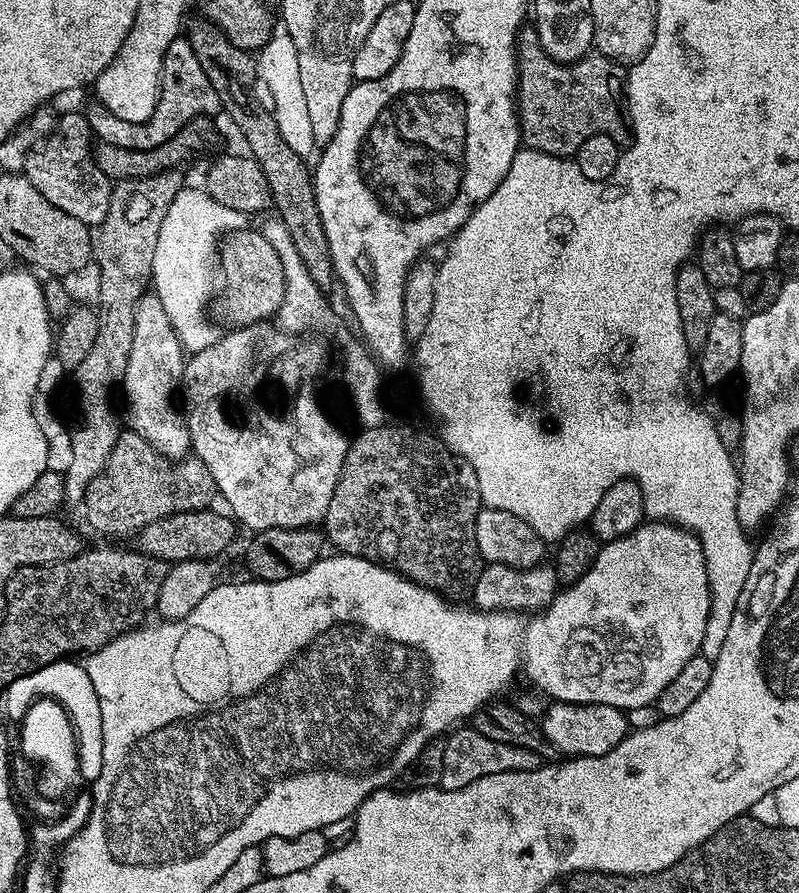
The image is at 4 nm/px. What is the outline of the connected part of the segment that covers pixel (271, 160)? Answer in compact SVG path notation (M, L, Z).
M236 108L232 116L248 143L247 151L266 174L268 188L272 191L271 207L276 208L280 215L277 216L279 223L284 224L286 230L290 230L290 238L294 241L294 247L298 249L298 255L306 265L306 270L310 272L310 278L321 290L327 289L327 284L334 280L332 255L328 253L322 208L318 203L318 193L312 187L309 165L308 168L304 165L307 164L305 157L286 146L276 125L276 117L271 111L251 112L248 108Z

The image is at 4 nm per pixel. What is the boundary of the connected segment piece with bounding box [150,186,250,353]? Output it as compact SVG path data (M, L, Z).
M191 186L180 189L174 202L170 202L170 210L166 210L166 218L162 218L150 284L162 306L166 306L166 318L170 318L181 346L189 353L206 348L206 338L218 338L218 328L208 324L208 316L204 313L212 300L216 280L218 284L218 241L225 233L249 227L248 220L245 213L214 202L203 187Z

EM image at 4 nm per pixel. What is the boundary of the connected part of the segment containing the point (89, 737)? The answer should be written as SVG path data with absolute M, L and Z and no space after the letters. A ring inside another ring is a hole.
M72 658L56 660L38 671L16 679L4 690L4 708L7 716L14 724L18 724L25 718L30 706L38 700L51 698L61 704L70 715L76 734L79 774L85 783L91 784L102 774L102 712L92 676L83 663L76 662L78 661Z

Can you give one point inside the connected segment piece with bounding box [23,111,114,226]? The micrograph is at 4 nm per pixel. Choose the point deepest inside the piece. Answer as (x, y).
(62, 167)

